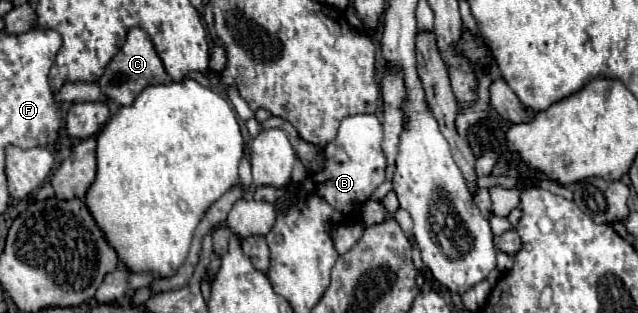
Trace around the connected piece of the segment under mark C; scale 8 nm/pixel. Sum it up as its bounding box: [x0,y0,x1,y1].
[98,27,170,105]

